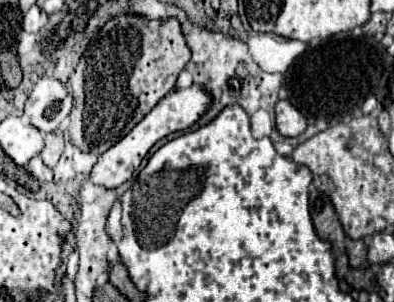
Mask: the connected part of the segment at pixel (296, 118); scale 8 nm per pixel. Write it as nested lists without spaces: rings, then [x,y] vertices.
[[[278,100],[278,104],[276,104],[276,128],[282,136],[294,138],[306,130],[306,118],[288,100]]]

